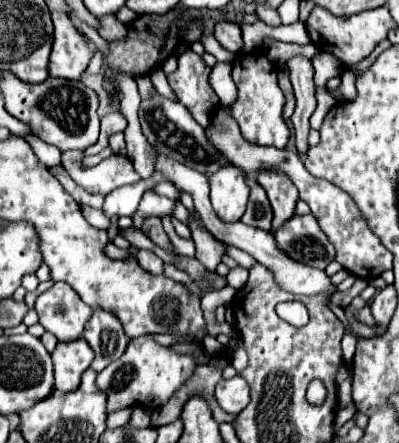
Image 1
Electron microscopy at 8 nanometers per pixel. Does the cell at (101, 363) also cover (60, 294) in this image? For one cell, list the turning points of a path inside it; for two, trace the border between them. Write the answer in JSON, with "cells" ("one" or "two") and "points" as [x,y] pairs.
{"cells":"two","points":[[82,338],[82,334],[85,330],[85,325],[87,325],[87,323],[89,322],[90,316],[92,316],[93,314],[93,310]]}

